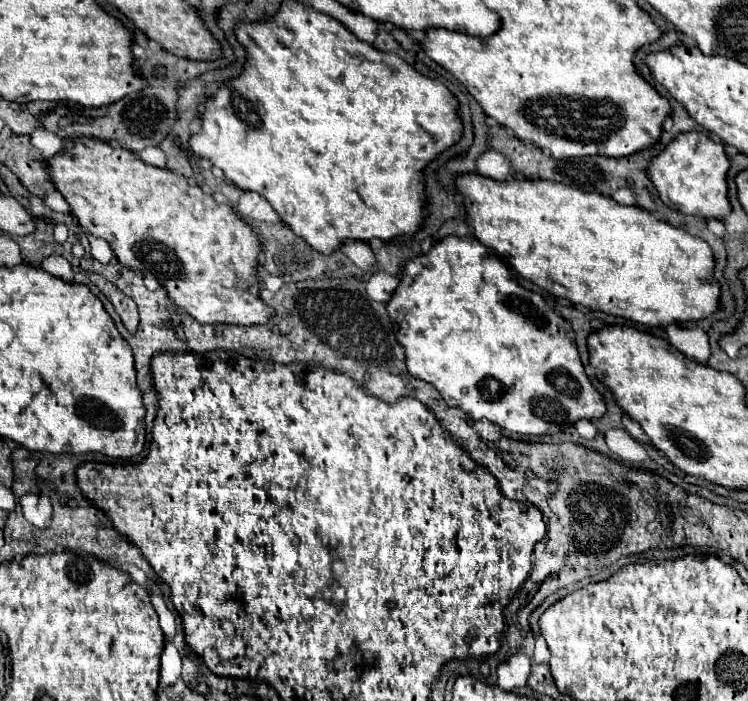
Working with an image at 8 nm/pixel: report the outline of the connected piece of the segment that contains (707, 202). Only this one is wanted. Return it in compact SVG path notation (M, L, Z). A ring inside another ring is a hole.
M680 133L676 135L656 157L650 159L646 175L654 183L662 203L684 215L696 215L706 219L722 219L730 213L728 203L728 157L720 145L716 145L704 133Z

